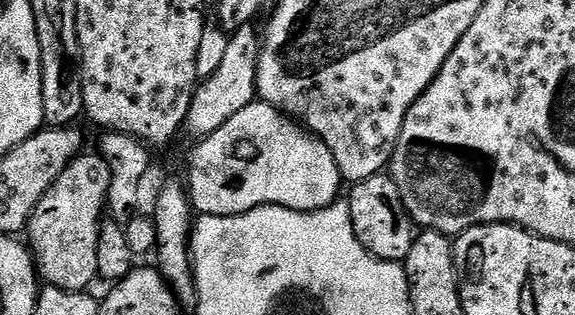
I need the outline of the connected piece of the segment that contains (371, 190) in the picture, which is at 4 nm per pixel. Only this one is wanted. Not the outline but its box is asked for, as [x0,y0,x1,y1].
[347,173,415,263]

